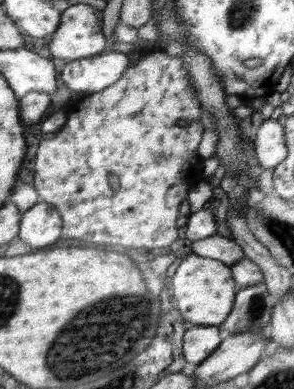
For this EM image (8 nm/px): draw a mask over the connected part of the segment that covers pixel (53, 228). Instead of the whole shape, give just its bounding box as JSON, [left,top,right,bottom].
[18,201,62,248]

